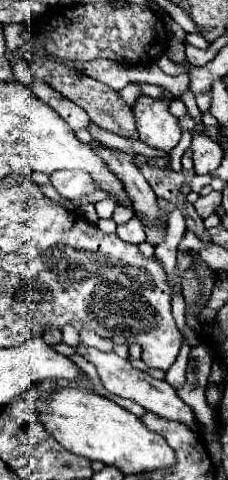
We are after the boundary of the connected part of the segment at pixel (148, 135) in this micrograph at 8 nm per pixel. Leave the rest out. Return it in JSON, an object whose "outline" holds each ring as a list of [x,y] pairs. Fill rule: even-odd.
{"outline":[[[140,96],[132,106],[140,140],[158,150],[172,150],[182,136],[178,118],[169,112],[172,98],[150,98]]]}

